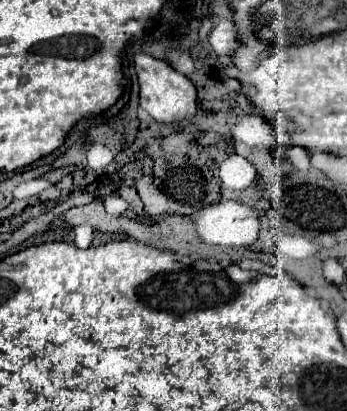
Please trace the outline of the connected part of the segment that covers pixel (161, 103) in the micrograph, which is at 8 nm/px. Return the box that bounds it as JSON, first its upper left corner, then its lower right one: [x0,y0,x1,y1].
[134,53,196,123]

